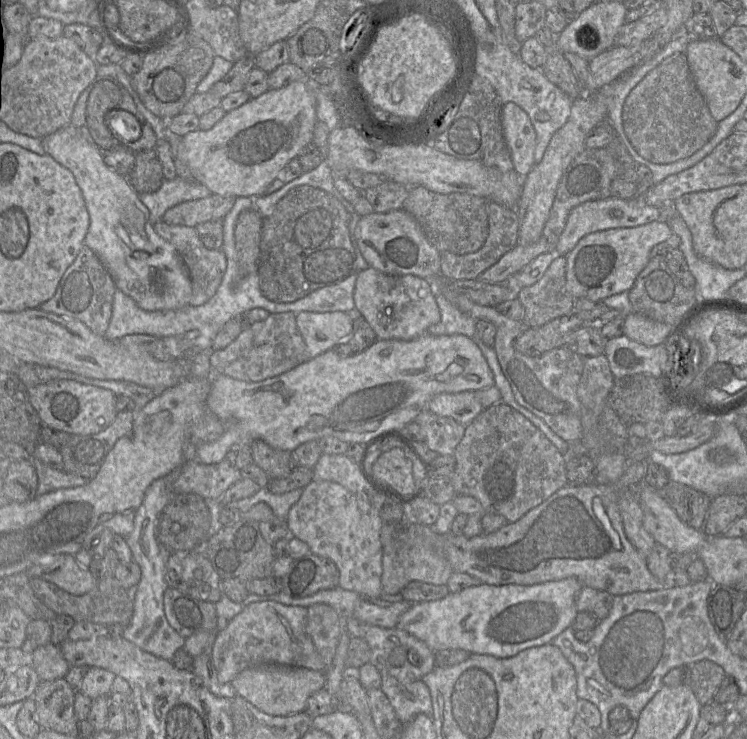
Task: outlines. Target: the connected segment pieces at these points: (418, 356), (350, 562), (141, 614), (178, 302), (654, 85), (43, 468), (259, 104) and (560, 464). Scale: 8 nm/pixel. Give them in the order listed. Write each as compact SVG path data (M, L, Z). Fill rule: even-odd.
M428 332L412 340L376 339L363 352L350 356L330 349L290 371L260 382L245 382L214 373L207 407L225 424L225 432L214 441L199 444L196 456L203 464L215 464L225 459L235 444L251 445L254 440L263 440L272 448L293 451L305 442L327 436L348 444L360 443L363 449L390 431L403 429L413 422L438 394L477 391L492 385L493 373L473 339L461 334L435 336Z
M312 480L302 489L299 500L290 508L286 525L291 537L308 544L311 553L328 558L339 571L339 586L357 592L362 598L379 599L382 595L382 544L380 539L383 520L371 502L351 493L344 486L325 480Z
M174 474L166 475L152 482L145 492L144 499L134 516L134 529L125 539L133 560L141 569L134 599L133 616L130 624L123 630L122 637L145 652L161 659L171 661L174 653L184 648L185 638L180 636L169 624L164 612L164 592L169 587L166 579L166 556L157 539L157 524L164 507L174 492Z
M69 124L41 139L43 149L74 175L90 218L84 245L90 248L112 276L118 289L131 297L146 311L173 310L190 305L192 283L183 260L176 248L154 231L148 208L140 201L125 176L110 169L98 150L92 147L81 131Z
M685 53L667 57L644 77L628 95L622 118L634 148L655 164L669 164L691 156L714 137L718 128L695 84Z
M31 458L31 461L37 475L35 497L57 489L82 486L88 481L83 477L69 474L63 469L51 468L38 459Z
M299 80L280 89L269 89L262 95L249 99L240 107L226 112L225 116L207 131L187 133L177 147L177 158L188 169L195 182L206 186L213 194L223 197L256 198L264 194L278 173L313 141L317 122L316 99L308 80Z
M503 401L484 408L465 427L464 436L455 449L454 457L456 464L451 481L456 495L474 497L481 503L484 513L500 514L508 523L516 522L529 510L568 484L566 470L568 457L564 456L541 429Z

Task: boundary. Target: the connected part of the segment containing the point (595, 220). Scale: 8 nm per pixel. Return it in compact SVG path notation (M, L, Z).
M608 197L586 201L571 210L563 232L558 238L555 251L557 255L567 255L584 236L608 229L631 228L651 223L660 219L661 210L656 206L646 205L642 197L619 199Z

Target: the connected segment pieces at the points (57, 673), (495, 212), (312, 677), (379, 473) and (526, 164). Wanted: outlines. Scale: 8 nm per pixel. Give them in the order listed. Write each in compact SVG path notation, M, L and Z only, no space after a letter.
M51 643L39 646L32 652L31 667L41 682L62 679L70 668L61 654L60 646Z
M487 201L486 211L488 215L488 236L484 245L478 251L462 255L448 251L440 252L441 275L446 279L477 279L481 273L497 263L504 254L518 245L519 217L516 209Z
M259 665L241 671L231 686L237 696L250 702L257 709L273 716L289 716L305 712L308 698L326 686L325 673L305 668L283 665Z
M401 448L383 452L372 471L375 484L391 493L407 496L415 490L412 461Z
M513 102L502 105L503 137L510 153L514 170L525 177L535 165L535 129L527 113Z

